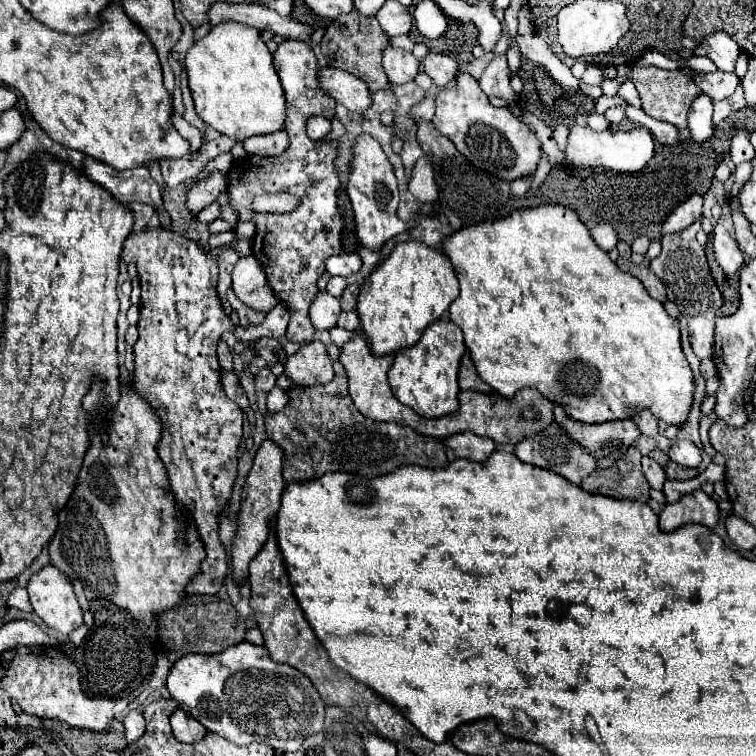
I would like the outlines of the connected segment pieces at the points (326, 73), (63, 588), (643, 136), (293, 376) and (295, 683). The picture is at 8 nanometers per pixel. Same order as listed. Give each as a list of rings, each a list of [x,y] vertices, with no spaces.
[[[325,67],[319,69],[319,87],[337,103],[347,107],[349,111],[363,113],[371,105],[371,93],[367,85],[353,77],[351,73],[345,73],[343,69],[335,67]]]
[[[53,565],[33,573],[27,591],[35,613],[47,623],[47,627],[69,635],[83,625],[83,611],[73,585],[69,577]]]
[[[577,123],[569,129],[569,145],[567,145],[567,163],[575,167],[607,167],[619,173],[637,173],[641,171],[655,155],[655,143],[647,129],[607,129],[603,133],[593,131],[589,127],[579,127]]]
[[[321,341],[303,345],[297,353],[287,357],[285,375],[301,387],[329,383],[333,379],[333,367],[325,345]]]
[[[241,641],[235,647],[229,647],[217,655],[189,653],[171,665],[167,675],[167,689],[169,695],[179,703],[179,707],[191,717],[195,717],[201,725],[205,725],[207,731],[219,733],[223,739],[237,745],[261,741],[271,745],[279,753],[291,753],[297,751],[307,737],[323,729],[325,705],[319,693],[313,689],[311,681],[297,669],[271,661],[263,645],[257,647],[247,641]]]

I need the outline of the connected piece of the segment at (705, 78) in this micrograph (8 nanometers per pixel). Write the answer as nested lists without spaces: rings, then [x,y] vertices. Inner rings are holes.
[[[681,67],[681,73],[685,73],[687,77],[691,77],[697,87],[707,93],[713,101],[721,101],[727,99],[729,95],[735,93],[739,79],[735,73],[723,73],[723,71],[715,71],[715,73],[703,73],[703,71],[695,71],[691,67]]]

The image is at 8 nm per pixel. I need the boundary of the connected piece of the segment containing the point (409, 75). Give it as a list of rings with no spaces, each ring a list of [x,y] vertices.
[[[387,45],[383,49],[381,65],[391,83],[413,81],[415,75],[419,73],[419,61],[415,59],[415,55],[399,47],[393,47],[393,45]]]

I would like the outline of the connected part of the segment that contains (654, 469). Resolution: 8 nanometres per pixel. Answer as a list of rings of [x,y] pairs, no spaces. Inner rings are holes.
[[[643,457],[643,473],[645,473],[645,477],[647,477],[647,481],[649,481],[649,485],[653,487],[653,489],[663,489],[663,485],[665,485],[665,471],[663,471],[663,467],[657,463],[657,461],[653,461],[651,457]]]

